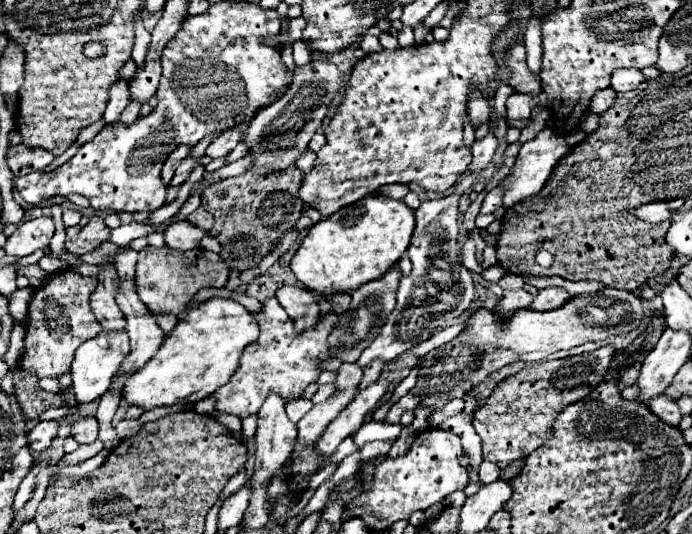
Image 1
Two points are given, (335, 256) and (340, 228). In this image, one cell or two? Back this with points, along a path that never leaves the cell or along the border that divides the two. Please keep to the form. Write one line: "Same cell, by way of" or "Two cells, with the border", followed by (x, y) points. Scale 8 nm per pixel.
Same cell, by way of (338, 242)

